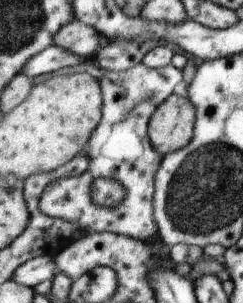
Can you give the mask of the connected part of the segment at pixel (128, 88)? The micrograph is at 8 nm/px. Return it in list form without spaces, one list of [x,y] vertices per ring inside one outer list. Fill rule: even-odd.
[[[141,63],[123,72],[109,71],[100,79],[104,91],[104,118],[92,134],[85,153],[89,156],[89,170],[78,177],[54,181],[41,197],[41,210],[55,219],[73,222],[81,232],[97,234],[114,232],[147,242],[159,233],[154,217],[156,176],[164,162],[163,155],[153,146],[149,133],[152,116],[183,84],[183,70],[169,65],[153,69]],[[97,178],[115,178],[125,186],[127,198],[121,206],[105,208],[91,198],[93,182]]]

